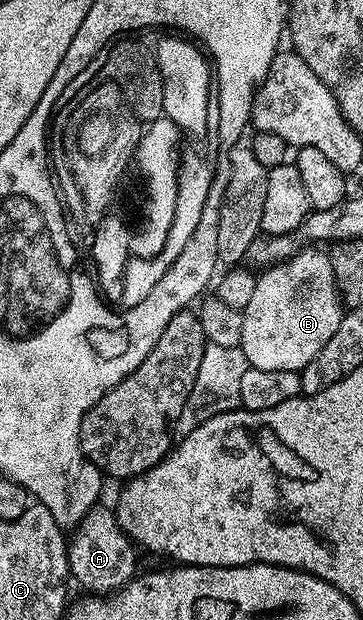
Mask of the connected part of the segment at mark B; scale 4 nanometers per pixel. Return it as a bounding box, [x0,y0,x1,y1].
[240,246,344,372]

